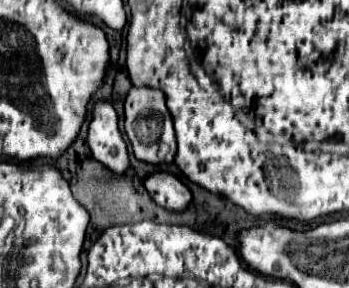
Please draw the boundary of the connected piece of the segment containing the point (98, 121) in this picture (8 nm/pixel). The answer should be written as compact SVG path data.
M109 99L95 101L87 141L97 161L101 161L115 173L125 173L125 169L129 167L127 145L121 137L119 119Z

